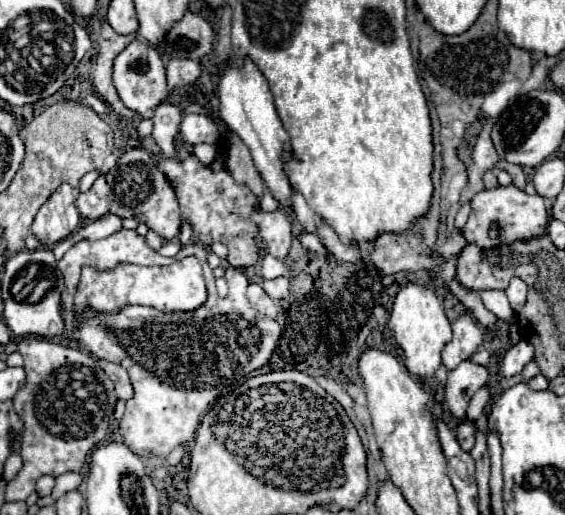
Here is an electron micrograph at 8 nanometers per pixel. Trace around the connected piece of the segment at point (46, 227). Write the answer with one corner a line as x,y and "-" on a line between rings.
61,183
51,193
47,203
43,203
31,225
31,231
41,239
43,245
57,243
77,229
77,225
81,223
81,215
75,207
77,195
77,189

